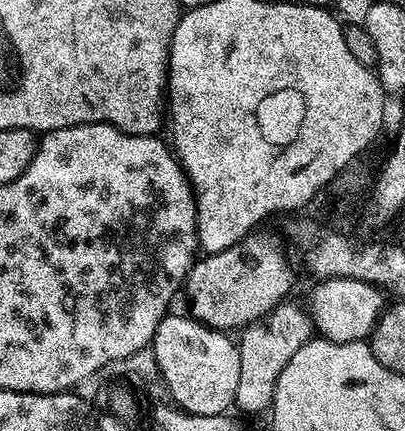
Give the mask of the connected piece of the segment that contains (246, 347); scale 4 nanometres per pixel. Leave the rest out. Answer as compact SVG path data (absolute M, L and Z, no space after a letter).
M292 301L281 303L270 314L264 316L262 321L249 323L243 328L238 335L240 368L235 406L241 407L241 412L267 412L272 406L274 389L278 385L278 377L282 377L282 369L286 369L290 357L294 357L300 346L313 338L313 335L314 328L305 308L295 307Z

